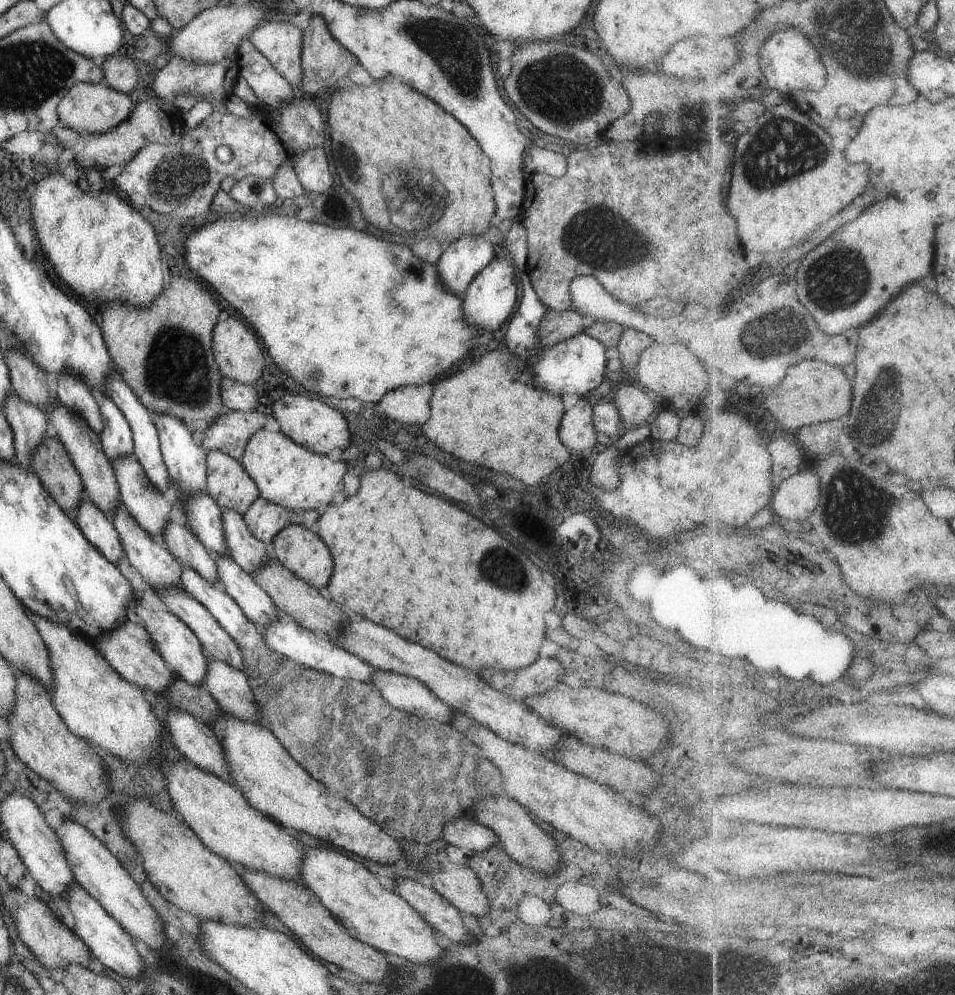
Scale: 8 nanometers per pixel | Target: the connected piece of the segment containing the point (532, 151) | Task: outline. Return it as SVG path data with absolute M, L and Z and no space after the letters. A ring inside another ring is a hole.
M528 144L522 160L522 171L527 175L532 172L545 173L546 175L562 175L566 169L566 155L553 150L551 147L539 147Z

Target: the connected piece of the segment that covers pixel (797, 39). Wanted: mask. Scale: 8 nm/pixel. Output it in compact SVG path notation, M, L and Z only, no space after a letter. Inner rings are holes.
M793 27L777 31L765 43L760 52L760 63L770 89L775 88L788 97L795 91L822 91L829 84L829 70L825 70L819 51L806 34Z

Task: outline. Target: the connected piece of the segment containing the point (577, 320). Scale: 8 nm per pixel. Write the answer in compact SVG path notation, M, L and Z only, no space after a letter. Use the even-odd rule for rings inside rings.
M546 308L536 334L541 346L548 347L581 332L586 324L585 318L571 309L556 311Z

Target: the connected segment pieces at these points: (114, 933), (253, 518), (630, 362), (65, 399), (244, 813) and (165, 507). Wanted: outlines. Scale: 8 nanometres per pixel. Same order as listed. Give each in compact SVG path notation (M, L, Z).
M74 882L73 886L69 886L64 891L61 899L74 916L75 924L71 930L85 943L100 969L111 970L128 979L137 978L142 973L144 964L138 951L139 946L133 945L121 925L111 918L87 891Z
M257 497L242 514L244 524L258 541L271 543L273 537L287 525L314 529L320 515L314 511L292 511Z
M629 328L623 329L618 343L616 344L618 359L620 360L621 372L632 373L637 364L639 355L647 348L653 340L647 334Z
M59 373L55 379L55 398L58 403L83 419L89 429L99 436L103 430L103 421L97 397L92 394L81 378L78 379L71 373Z
M184 760L165 768L165 782L167 794L171 796L167 798L167 805L176 812L179 820L187 823L198 840L211 852L236 867L246 867L303 884L298 869L302 864L303 844L287 833L284 825L249 805L235 785L223 782L199 767L189 768Z
M133 456L111 461L111 464L116 483L118 484L120 502L125 505L129 514L144 531L154 537L159 535L159 538L163 540L162 532L166 528L166 523L173 518L169 495L157 490L157 487L149 482L143 469Z

